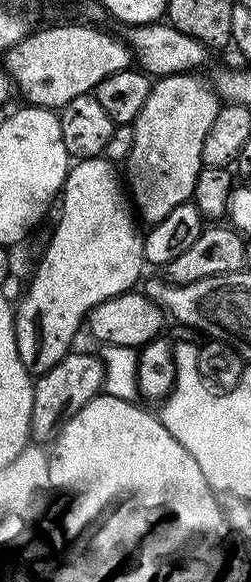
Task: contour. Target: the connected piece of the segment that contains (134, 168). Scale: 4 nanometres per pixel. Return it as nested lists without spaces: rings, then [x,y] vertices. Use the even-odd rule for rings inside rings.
[[[194,73],[163,76],[152,83],[147,101],[132,124],[131,152],[125,161],[127,167],[125,178],[129,194],[143,222],[145,220],[151,226],[158,224],[177,206],[188,203],[192,199],[195,182],[203,167],[201,163],[203,141],[212,123],[215,122],[215,115],[220,105],[220,97],[212,85],[206,81],[204,83]]]

